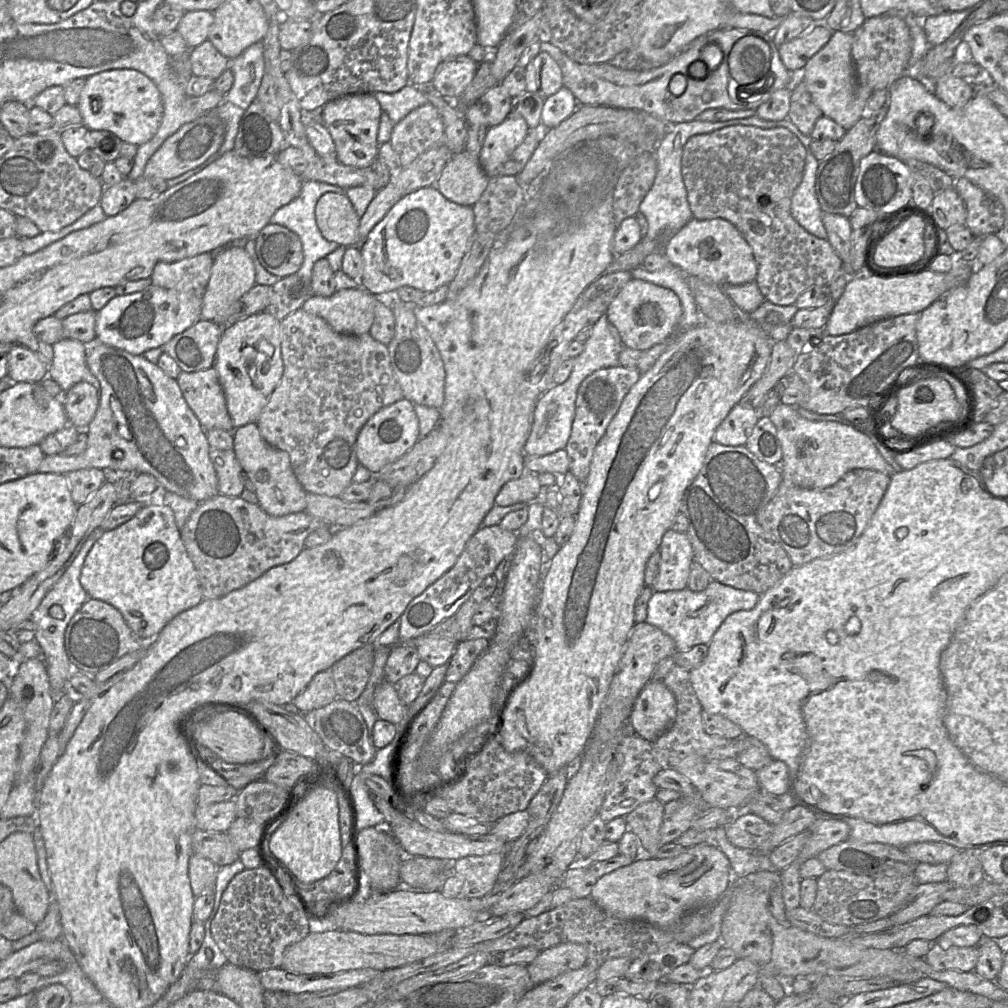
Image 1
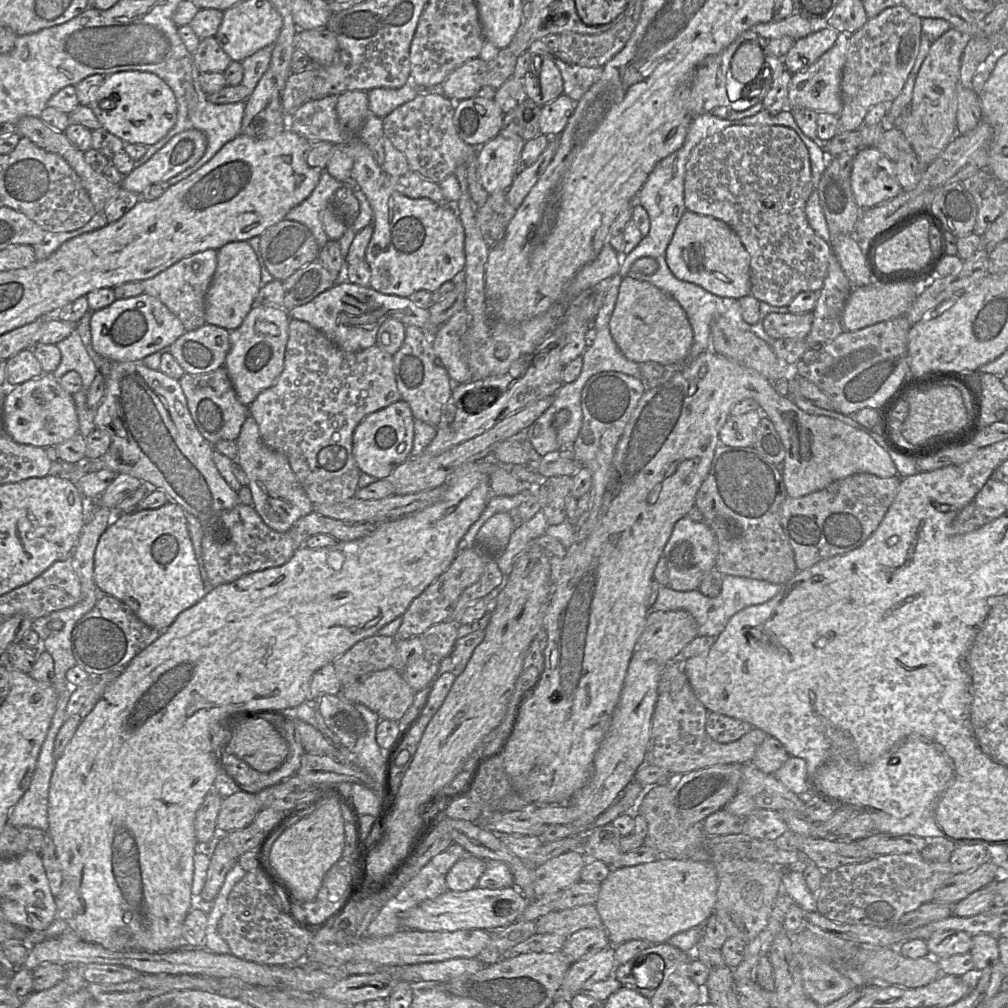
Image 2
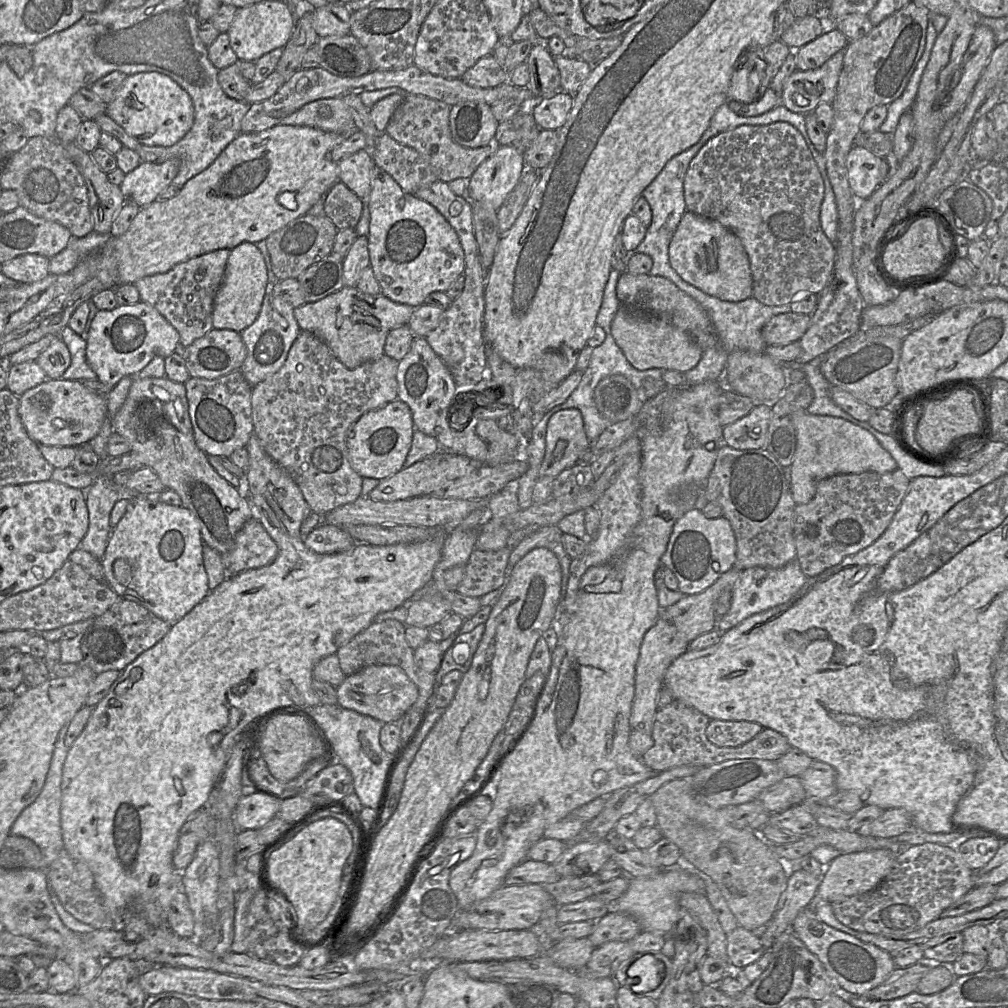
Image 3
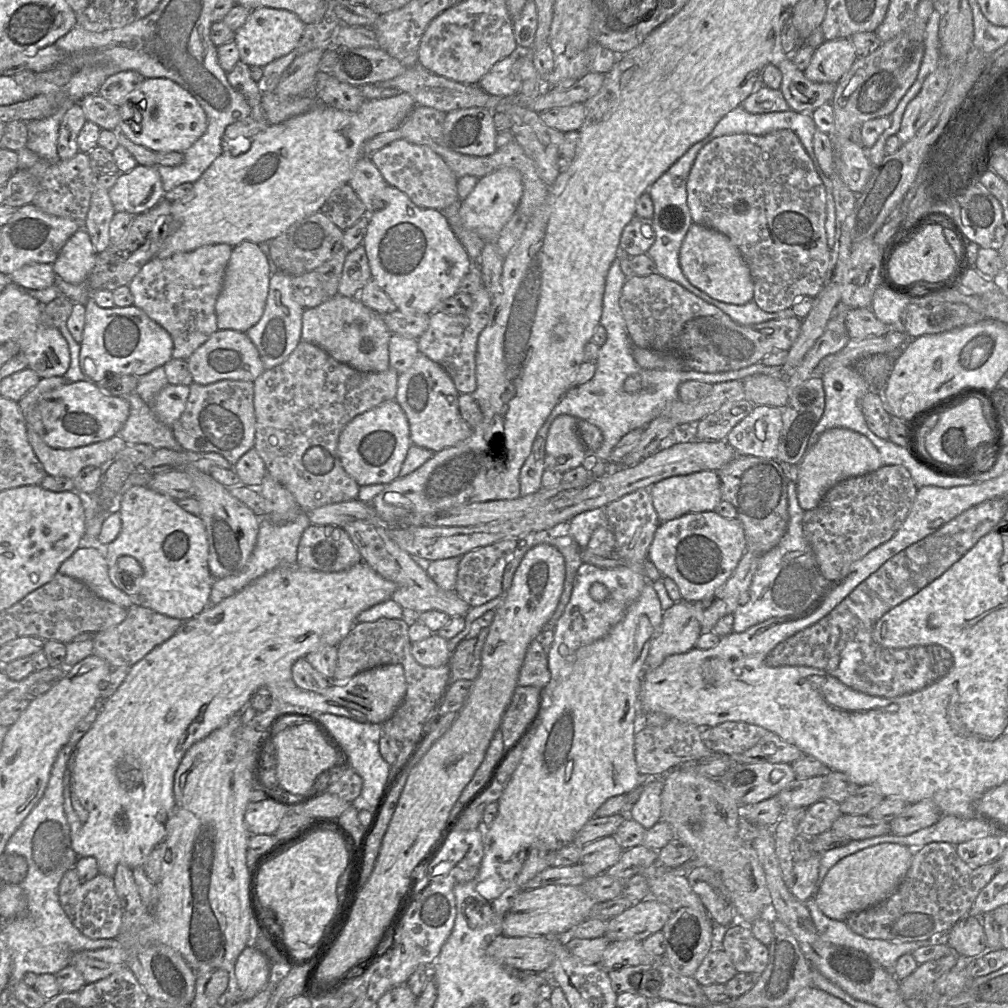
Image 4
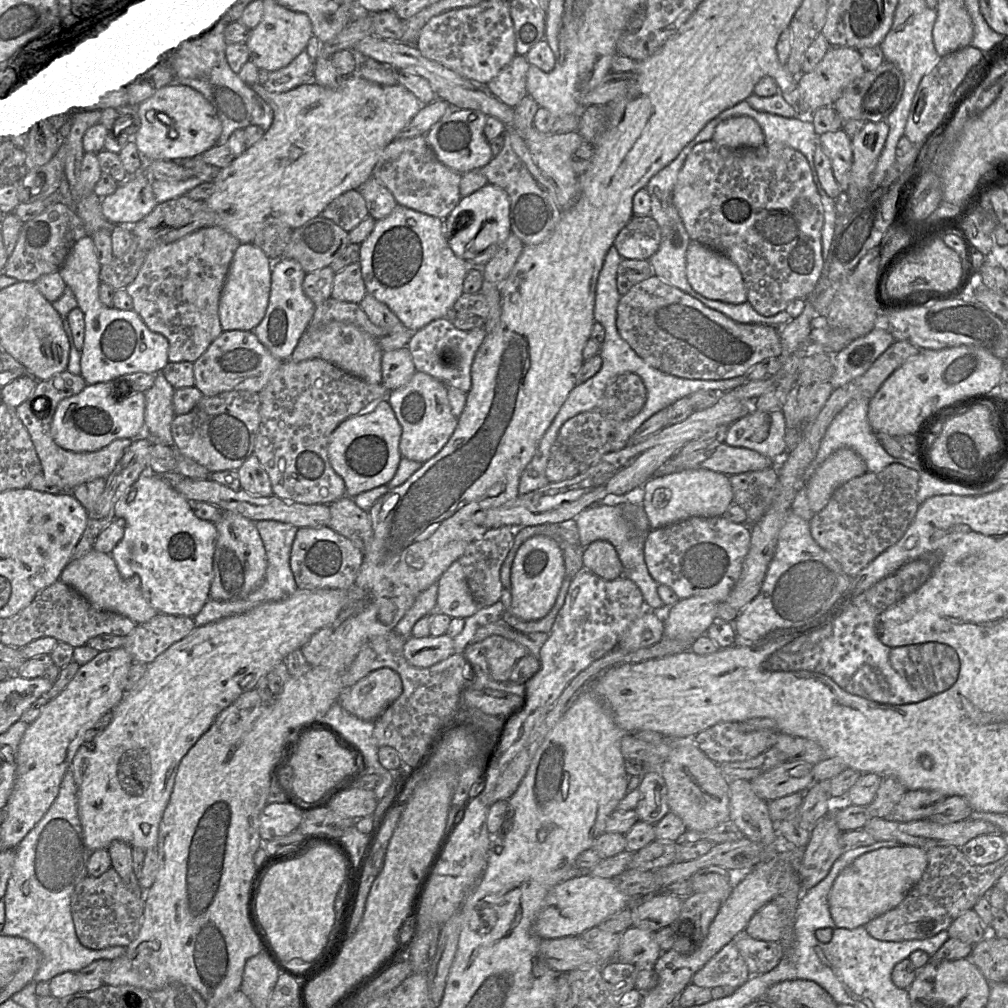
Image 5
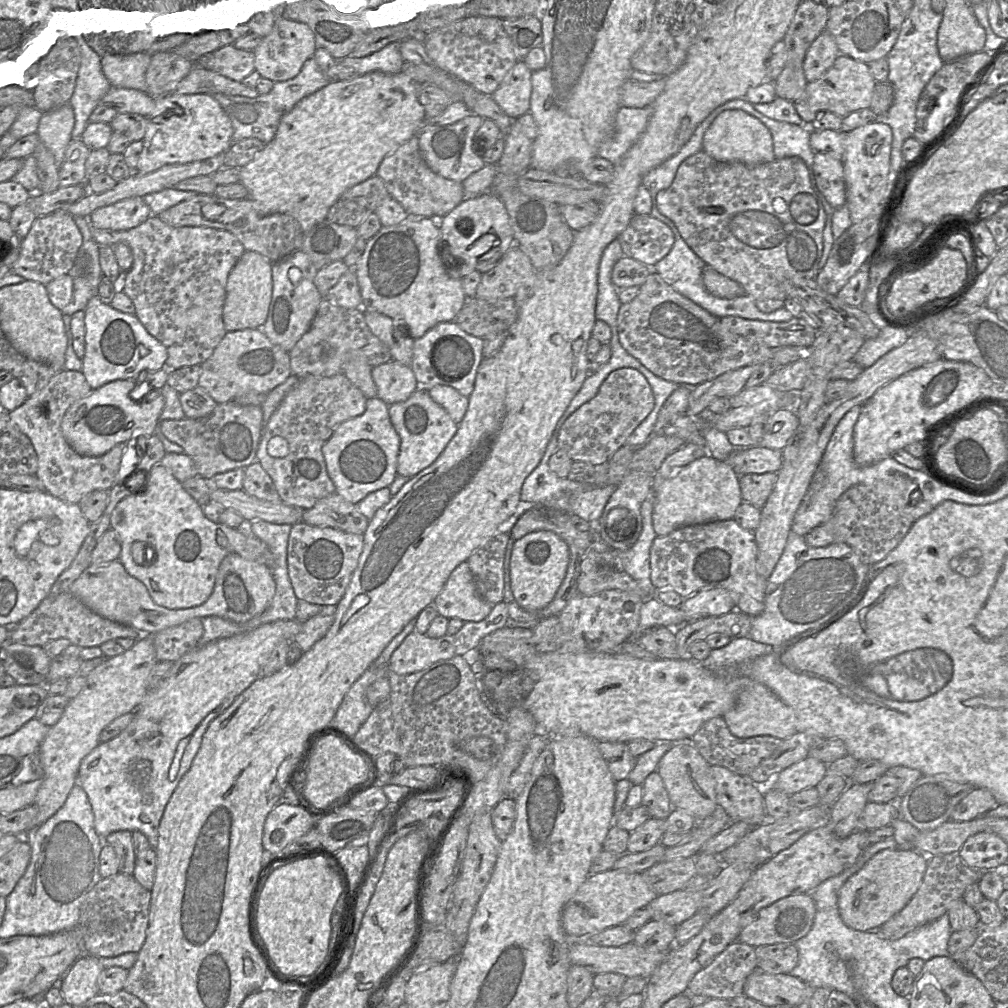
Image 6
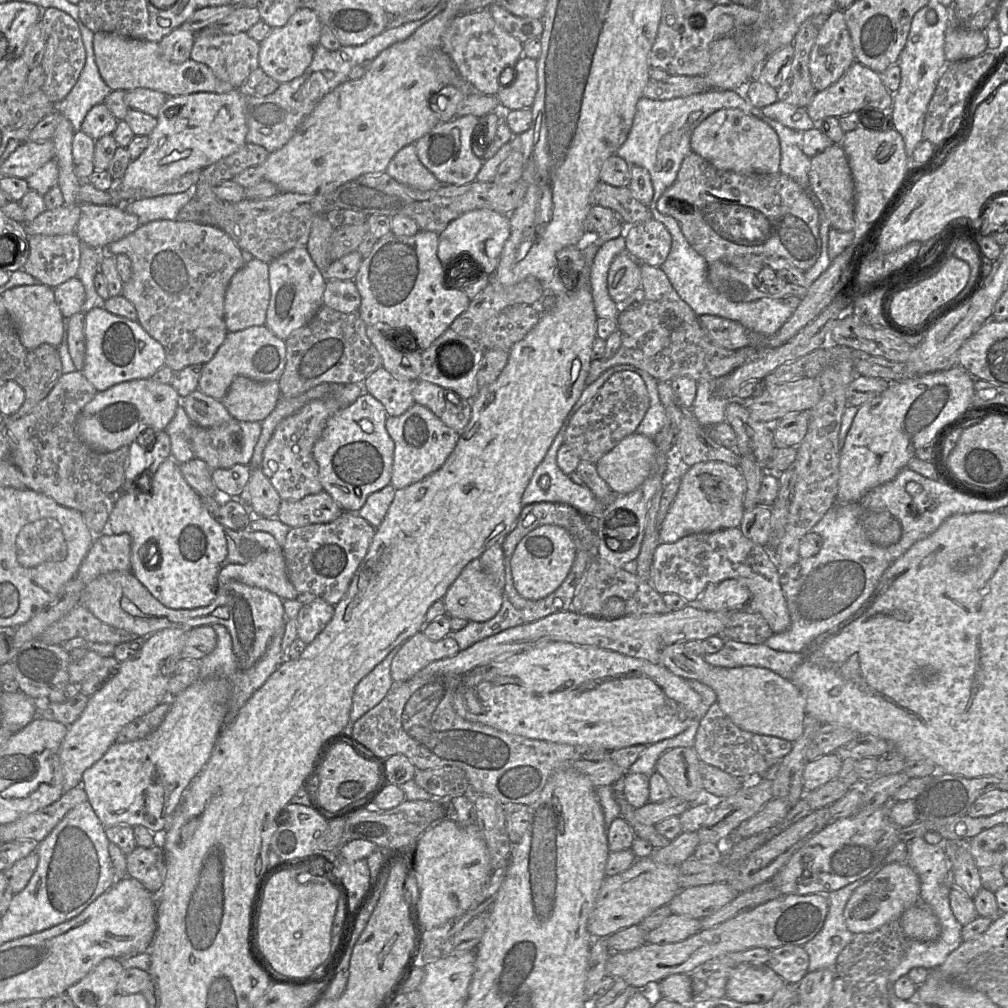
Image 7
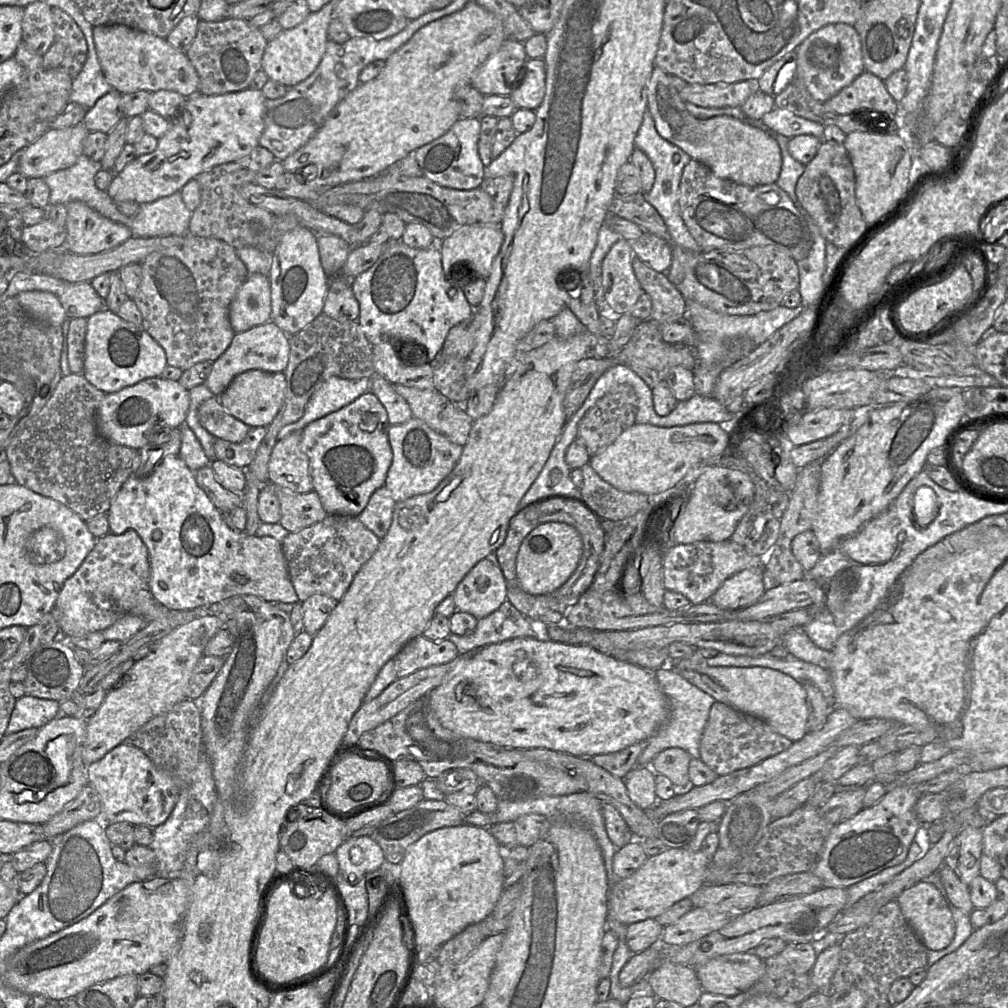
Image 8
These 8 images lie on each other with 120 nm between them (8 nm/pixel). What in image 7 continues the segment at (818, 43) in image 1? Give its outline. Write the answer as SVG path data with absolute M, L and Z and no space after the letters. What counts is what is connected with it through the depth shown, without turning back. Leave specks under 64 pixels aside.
M855 61L837 82L823 91L816 92L806 111L814 122L830 116L839 118L851 112L872 110L888 112L892 106L892 99L893 94L882 83L880 73Z

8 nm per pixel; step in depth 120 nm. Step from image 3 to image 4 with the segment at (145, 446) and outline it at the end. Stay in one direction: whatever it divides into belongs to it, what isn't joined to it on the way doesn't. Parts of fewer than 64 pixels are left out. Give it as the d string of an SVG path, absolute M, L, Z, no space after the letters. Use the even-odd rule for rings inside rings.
M167 384L155 396L151 405L156 418L171 428L182 415L189 393L188 385ZM194 467L183 470L192 480L195 498L200 505L202 519L208 541L208 566L214 579L237 575L244 570L255 548L260 517L229 493L229 489L216 481L210 473Z

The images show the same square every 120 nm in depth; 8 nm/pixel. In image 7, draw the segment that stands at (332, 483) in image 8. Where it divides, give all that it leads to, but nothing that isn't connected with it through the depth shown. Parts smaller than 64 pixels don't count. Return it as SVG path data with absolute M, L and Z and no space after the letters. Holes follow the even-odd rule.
M363 393L353 404L341 408L327 421L314 445L313 455L319 466L323 491L344 511L357 513L371 493L391 483L395 443L387 431L387 419L384 405L371 394ZM362 419L368 419L373 424L372 433L361 429Z

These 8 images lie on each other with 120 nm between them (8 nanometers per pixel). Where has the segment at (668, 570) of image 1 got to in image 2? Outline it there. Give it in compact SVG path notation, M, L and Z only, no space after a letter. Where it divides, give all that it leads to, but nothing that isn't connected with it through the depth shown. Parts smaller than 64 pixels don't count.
M683 517L678 520L663 551L663 556L669 570L668 587L675 591L682 592L697 590L705 574L715 568L717 555L717 540L712 531L704 522L694 522L687 517Z

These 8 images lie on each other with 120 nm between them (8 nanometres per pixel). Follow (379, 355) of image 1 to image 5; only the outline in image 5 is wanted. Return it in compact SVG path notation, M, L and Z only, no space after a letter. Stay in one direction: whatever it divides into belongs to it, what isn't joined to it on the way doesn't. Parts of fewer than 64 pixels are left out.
M320 358L294 362L282 361L266 386L258 393L260 424L255 441L254 455L266 470L273 494L285 501L302 504L330 505L346 496L343 479L334 471L328 458L331 434L341 422L387 399L390 391L380 384L370 384Z

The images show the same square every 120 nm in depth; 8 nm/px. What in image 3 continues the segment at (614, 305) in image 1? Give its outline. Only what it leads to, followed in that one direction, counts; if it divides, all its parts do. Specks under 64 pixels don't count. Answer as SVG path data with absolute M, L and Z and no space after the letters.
M622 306L611 325L615 342L637 370L668 369L685 373L700 361L702 350L683 330L656 316L641 314Z

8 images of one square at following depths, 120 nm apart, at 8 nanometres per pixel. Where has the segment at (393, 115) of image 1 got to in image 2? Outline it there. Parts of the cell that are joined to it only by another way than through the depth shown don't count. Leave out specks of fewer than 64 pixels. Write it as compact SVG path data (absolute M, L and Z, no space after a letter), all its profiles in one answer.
M406 83L400 88L374 88L367 91L367 96L369 100L369 111L373 113L376 117L384 119L397 107L413 100L419 93L424 91L419 91L412 83Z

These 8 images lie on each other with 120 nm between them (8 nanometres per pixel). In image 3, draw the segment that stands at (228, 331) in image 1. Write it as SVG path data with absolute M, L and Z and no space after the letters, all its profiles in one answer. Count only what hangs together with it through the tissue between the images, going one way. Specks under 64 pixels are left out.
M268 286L257 319L240 333L247 355L239 371L252 387L276 373L285 363L289 350L301 331L294 316L294 309L289 303L274 295L272 288Z

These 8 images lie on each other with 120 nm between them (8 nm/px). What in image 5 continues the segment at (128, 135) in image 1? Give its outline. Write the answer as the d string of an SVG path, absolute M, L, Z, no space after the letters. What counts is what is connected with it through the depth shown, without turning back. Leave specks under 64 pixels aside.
M175 81L159 88L150 97L137 104L137 112L139 127L132 139L141 157L141 167L144 162L153 160L180 160L200 155L216 145L222 132L222 123L211 103L191 86Z

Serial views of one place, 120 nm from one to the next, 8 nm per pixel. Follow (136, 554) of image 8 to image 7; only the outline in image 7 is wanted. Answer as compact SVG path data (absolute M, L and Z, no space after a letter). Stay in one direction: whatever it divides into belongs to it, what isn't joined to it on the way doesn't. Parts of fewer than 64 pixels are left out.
M105 531L95 535L76 577L88 584L98 576L113 571L131 569L131 537L127 533L112 534Z

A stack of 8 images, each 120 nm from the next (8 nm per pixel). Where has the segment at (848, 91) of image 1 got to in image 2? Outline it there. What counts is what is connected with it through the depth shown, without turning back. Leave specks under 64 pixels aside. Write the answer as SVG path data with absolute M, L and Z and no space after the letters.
M840 32L834 45L815 63L792 74L788 89L788 107L805 107L838 117L842 110L841 79L851 34Z

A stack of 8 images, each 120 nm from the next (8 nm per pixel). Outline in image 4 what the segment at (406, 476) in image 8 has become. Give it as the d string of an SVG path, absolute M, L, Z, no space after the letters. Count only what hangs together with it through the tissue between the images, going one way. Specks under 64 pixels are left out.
M418 353L413 365L398 375L395 397L407 417L412 444L437 453L456 446L471 436L472 431L459 412L458 396L447 372L422 353Z

